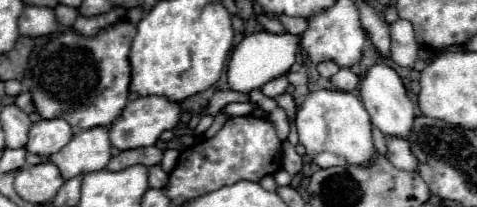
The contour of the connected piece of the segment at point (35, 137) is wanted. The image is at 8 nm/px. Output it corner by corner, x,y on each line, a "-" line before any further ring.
40,119
32,123
26,151
36,155
52,155
72,139
72,127
64,119

